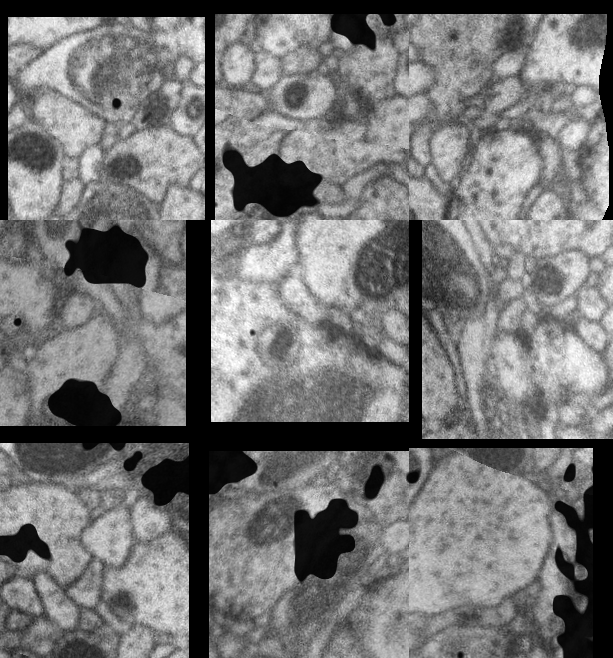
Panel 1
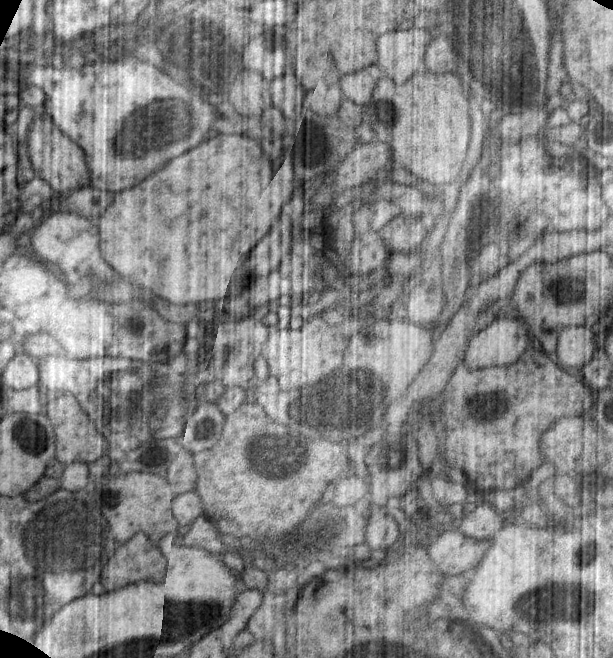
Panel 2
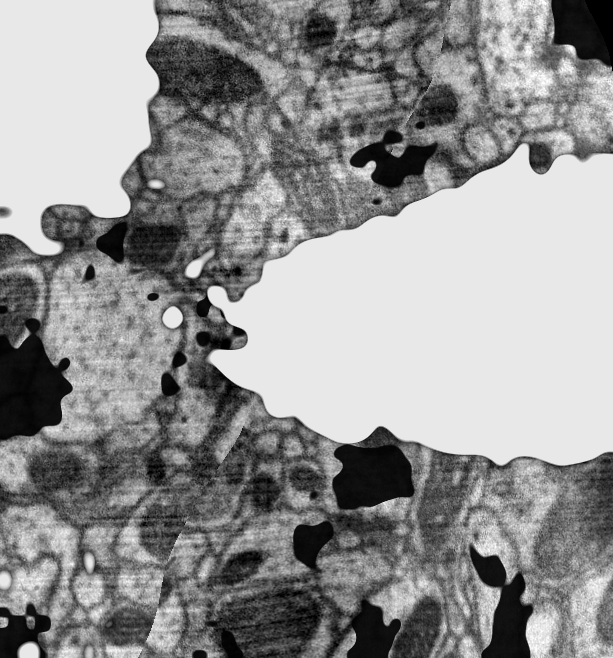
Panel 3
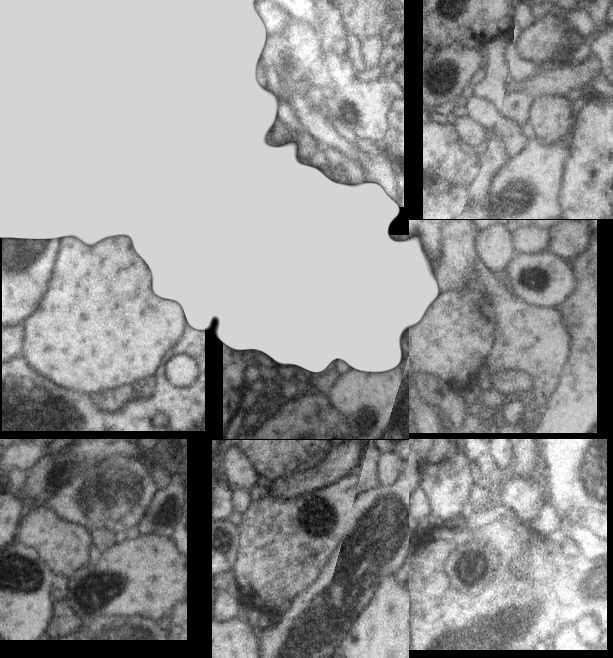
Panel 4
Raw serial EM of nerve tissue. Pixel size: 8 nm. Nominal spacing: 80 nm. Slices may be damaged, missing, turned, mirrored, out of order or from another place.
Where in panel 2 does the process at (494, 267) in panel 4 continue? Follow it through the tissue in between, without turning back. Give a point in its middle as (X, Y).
(576, 347)

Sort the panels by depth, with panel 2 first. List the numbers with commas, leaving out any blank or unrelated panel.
2, 1, 3, 4

